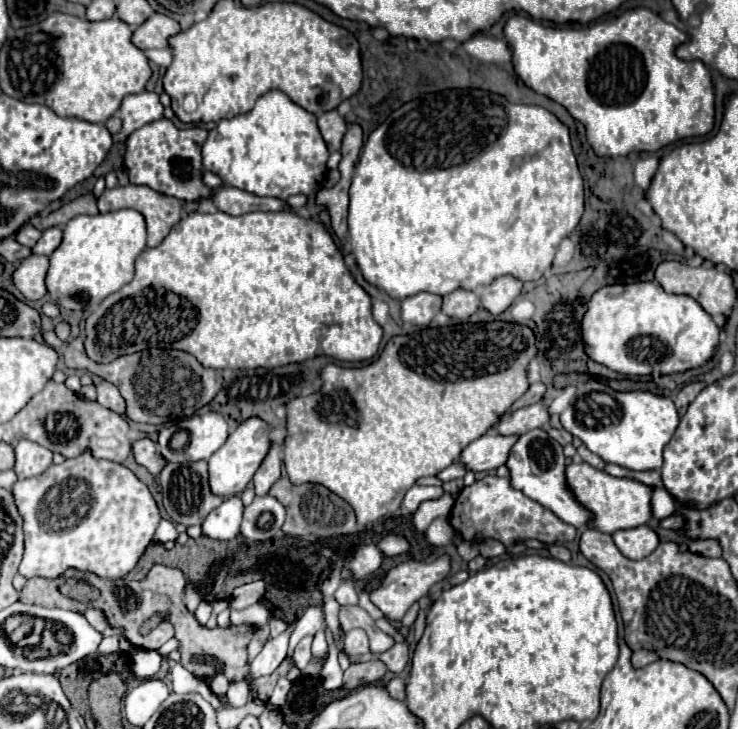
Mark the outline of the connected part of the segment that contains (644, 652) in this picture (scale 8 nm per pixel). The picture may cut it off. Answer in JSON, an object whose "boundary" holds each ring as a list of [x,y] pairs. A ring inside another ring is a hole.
{"boundary":[[[640,649],[640,651],[634,651],[634,655],[632,655],[632,665],[634,665],[634,667],[646,667],[646,665],[658,661],[658,659],[660,659],[658,653],[648,651],[648,649]]]}

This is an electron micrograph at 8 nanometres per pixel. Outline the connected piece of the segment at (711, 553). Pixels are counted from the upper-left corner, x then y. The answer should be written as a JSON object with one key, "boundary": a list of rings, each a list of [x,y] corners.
{"boundary":[[[696,539],[690,543],[688,547],[692,553],[700,553],[706,557],[720,557],[722,555],[722,547],[716,539]]]}

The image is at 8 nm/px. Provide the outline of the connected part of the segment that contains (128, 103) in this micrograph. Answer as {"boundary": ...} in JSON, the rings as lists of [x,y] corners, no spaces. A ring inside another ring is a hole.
{"boundary":[[[142,91],[138,95],[126,95],[120,107],[122,117],[122,131],[114,135],[114,141],[124,141],[132,131],[140,129],[146,123],[158,121],[164,117],[164,107],[158,101],[158,93]]]}

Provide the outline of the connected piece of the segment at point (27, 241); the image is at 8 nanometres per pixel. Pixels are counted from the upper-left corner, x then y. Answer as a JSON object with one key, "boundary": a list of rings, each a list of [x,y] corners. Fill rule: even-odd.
{"boundary":[[[26,225],[26,229],[22,229],[22,233],[18,233],[16,241],[22,243],[22,245],[26,245],[26,247],[34,247],[40,237],[42,237],[42,231],[38,231],[38,229],[32,227],[32,225]]]}

